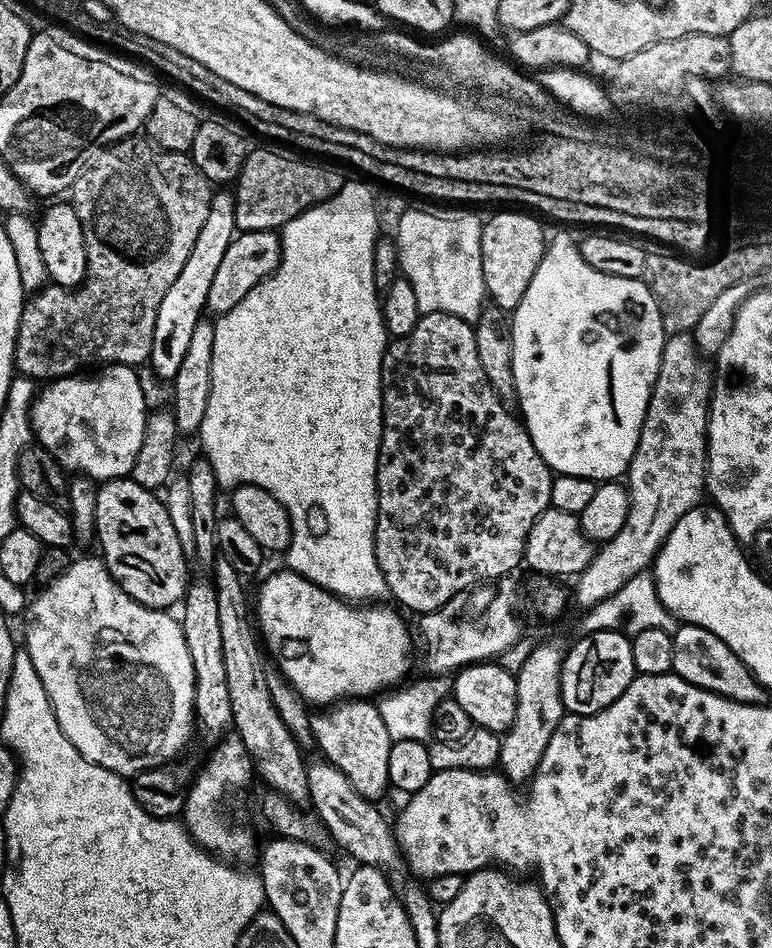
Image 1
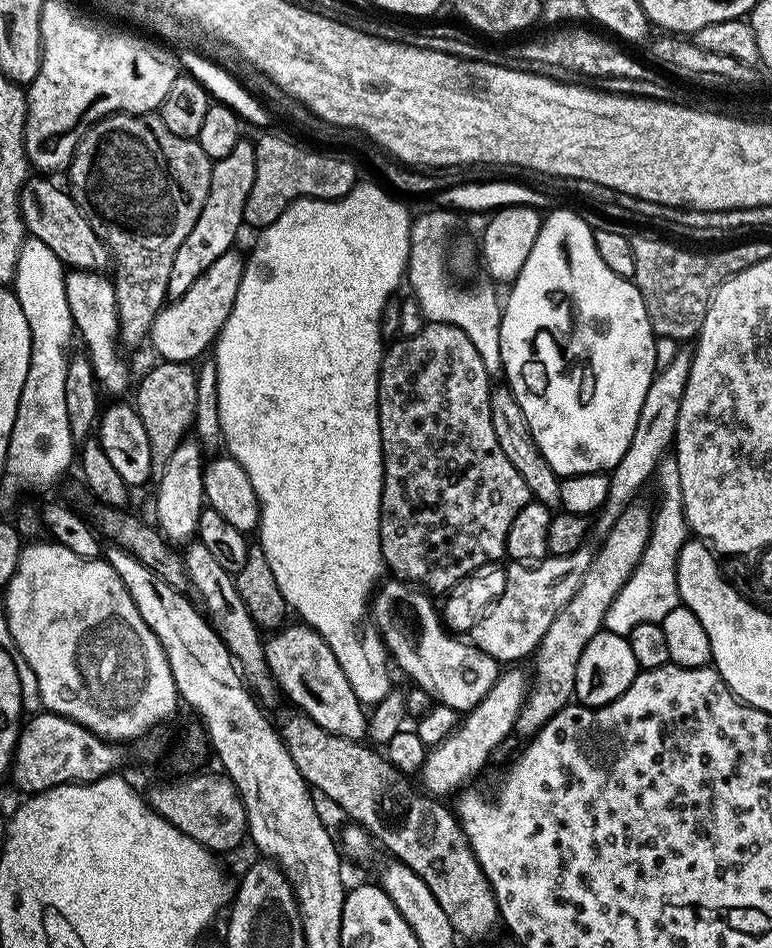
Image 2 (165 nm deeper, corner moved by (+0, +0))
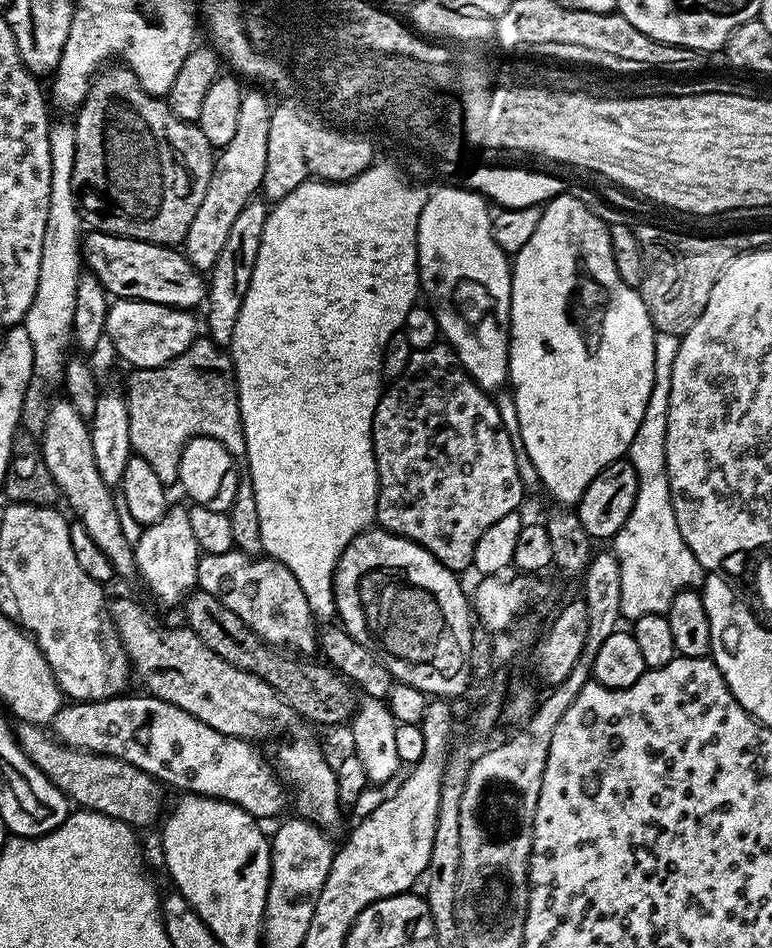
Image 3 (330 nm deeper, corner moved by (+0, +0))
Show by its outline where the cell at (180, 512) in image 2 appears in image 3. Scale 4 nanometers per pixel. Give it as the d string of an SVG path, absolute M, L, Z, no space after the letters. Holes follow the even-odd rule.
M169 507L168 512L162 514L162 518L158 518L158 522L147 525L141 531L134 551L139 579L144 579L145 586L162 603L179 605L184 597L197 587L196 571L202 553L198 542L194 542L187 507Z

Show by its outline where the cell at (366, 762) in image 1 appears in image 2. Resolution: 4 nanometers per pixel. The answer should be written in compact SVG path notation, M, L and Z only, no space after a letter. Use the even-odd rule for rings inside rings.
M295 623L273 631L269 635L272 637L264 640L264 657L275 687L288 695L289 702L296 707L293 709L309 716L322 730L363 741L368 735L369 713L354 694L350 682L346 682L346 674L342 674L334 650L307 624Z

